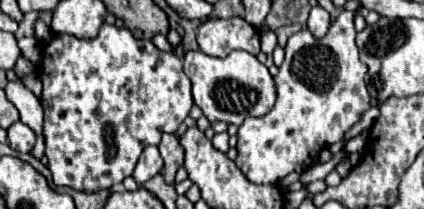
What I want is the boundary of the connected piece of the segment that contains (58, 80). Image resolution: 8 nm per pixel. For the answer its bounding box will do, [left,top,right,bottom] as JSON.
[42,23,194,191]

